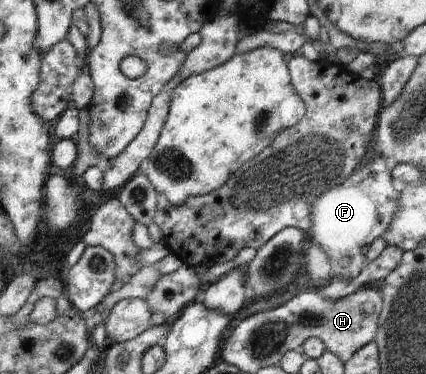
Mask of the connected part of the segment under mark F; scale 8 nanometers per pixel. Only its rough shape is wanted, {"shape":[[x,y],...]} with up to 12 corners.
{"shape":[[377,156],[312,208],[308,237],[350,282],[396,216],[400,186]]}

